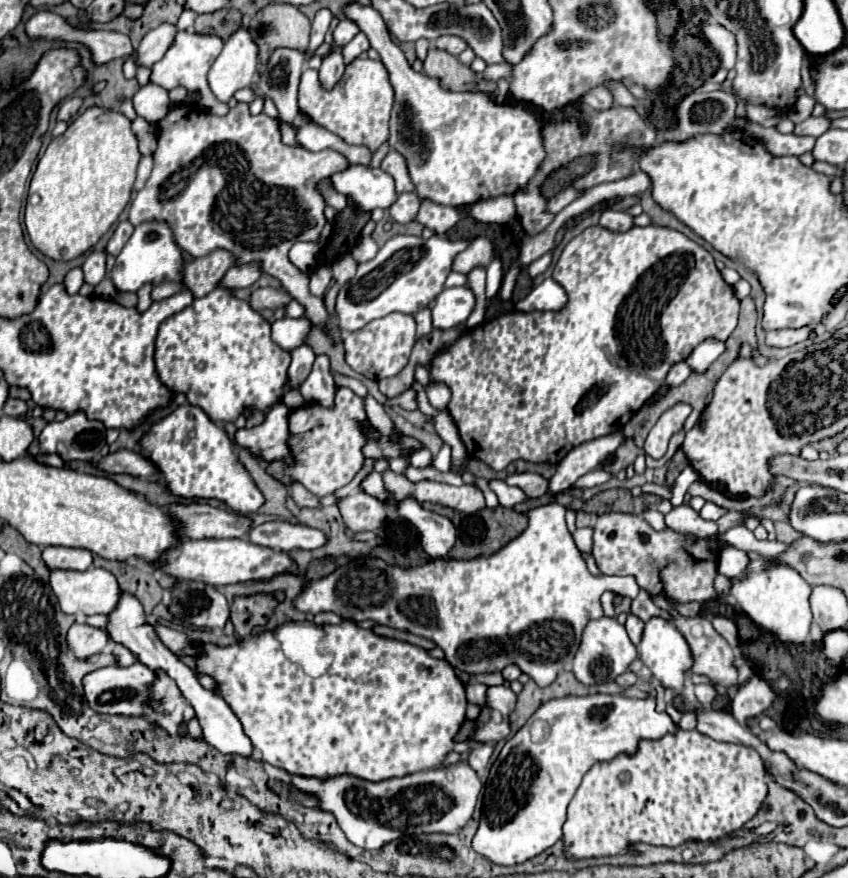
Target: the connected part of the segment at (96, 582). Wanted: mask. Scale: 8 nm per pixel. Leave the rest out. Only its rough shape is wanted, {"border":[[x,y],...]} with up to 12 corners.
{"border":[[104,568],[50,570],[64,614],[110,614],[116,578]]}

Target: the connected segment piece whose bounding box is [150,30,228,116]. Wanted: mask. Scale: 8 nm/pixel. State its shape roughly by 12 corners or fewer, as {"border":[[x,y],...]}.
{"border":[[180,30],[152,66],[150,82],[202,94],[200,108],[224,116],[206,74],[222,38]]}

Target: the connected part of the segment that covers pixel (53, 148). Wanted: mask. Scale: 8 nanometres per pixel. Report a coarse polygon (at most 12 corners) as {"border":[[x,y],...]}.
{"border":[[92,106],[52,138],[24,224],[72,260],[130,202],[132,122]]}

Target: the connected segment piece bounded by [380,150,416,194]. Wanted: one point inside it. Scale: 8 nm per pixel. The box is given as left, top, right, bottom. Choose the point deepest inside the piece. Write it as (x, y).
(393, 164)

